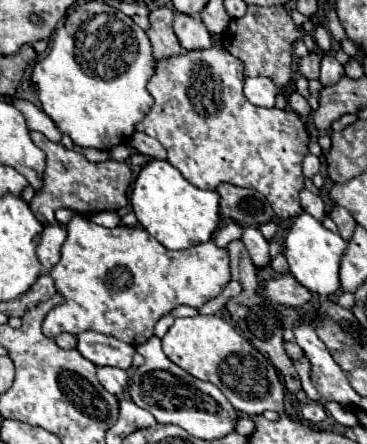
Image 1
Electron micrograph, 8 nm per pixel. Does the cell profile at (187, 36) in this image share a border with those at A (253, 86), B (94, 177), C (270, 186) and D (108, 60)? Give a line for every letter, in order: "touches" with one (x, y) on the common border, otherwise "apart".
A: apart
B: apart
C: touches (199, 48)
D: apart

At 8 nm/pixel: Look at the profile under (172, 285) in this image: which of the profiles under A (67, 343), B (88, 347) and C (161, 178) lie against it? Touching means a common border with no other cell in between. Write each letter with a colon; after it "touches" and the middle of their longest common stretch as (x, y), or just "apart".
A: touches (66, 331)
B: touches (107, 335)
C: touches (167, 247)

